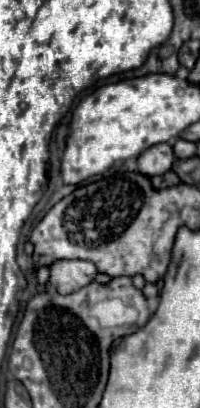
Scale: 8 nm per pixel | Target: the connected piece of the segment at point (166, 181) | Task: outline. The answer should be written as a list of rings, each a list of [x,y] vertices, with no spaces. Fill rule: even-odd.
[[[168,170],[166,174],[162,174],[162,176],[156,176],[156,178],[152,178],[154,180],[154,184],[158,186],[158,188],[170,188],[170,186],[176,186],[180,180],[178,180],[178,176],[172,172],[172,170]]]

